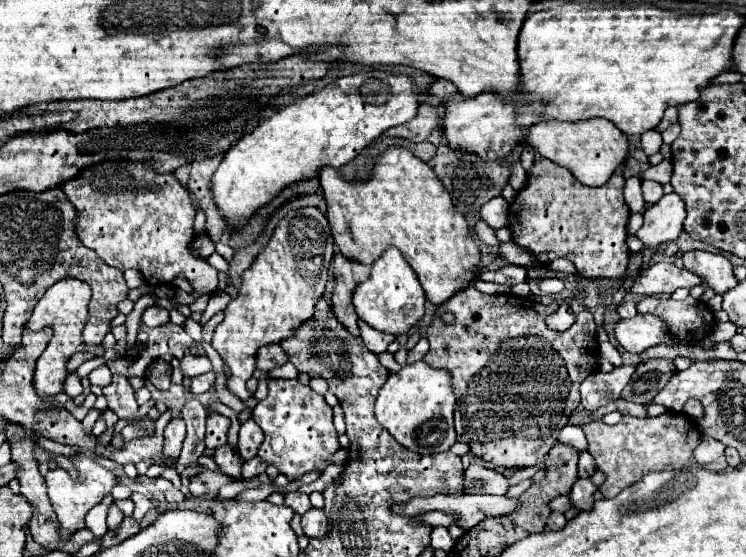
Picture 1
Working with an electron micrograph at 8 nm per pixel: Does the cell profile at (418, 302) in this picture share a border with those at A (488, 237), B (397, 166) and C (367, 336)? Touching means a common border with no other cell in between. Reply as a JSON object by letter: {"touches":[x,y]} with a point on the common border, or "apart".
{"A":"apart","B":{"touches":[407,264]},"C":{"touches":[376,328]}}

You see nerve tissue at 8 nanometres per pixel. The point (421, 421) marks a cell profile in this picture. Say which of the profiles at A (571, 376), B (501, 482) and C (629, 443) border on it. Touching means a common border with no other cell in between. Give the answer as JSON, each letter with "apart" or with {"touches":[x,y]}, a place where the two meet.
{"A":{"touches":[451,384]},"B":"apart","C":"apart"}

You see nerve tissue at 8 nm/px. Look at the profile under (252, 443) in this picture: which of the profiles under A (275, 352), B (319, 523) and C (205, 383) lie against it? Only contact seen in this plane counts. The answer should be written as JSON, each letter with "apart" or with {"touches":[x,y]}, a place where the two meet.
{"A":"apart","B":"apart","C":"apart"}

